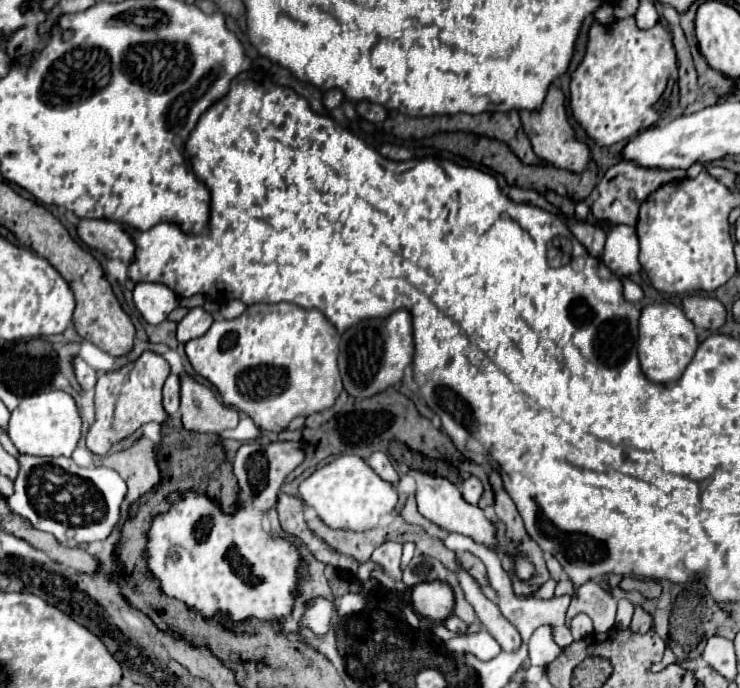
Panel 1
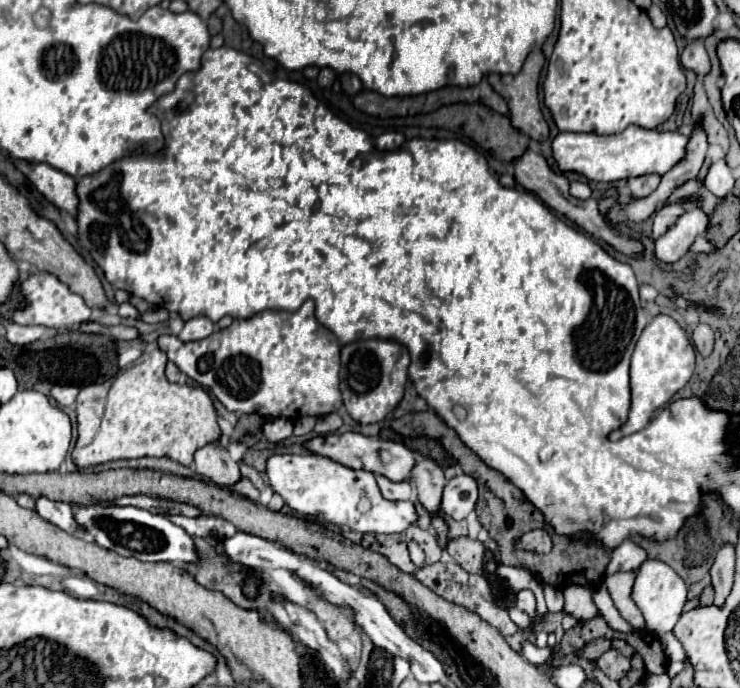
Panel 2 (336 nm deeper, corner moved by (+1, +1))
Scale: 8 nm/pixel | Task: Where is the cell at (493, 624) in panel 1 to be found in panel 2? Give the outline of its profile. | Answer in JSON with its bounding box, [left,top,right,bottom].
[413,459,449,545]

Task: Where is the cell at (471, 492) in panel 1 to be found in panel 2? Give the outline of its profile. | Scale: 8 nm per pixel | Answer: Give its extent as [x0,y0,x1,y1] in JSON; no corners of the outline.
[441,475,477,519]

